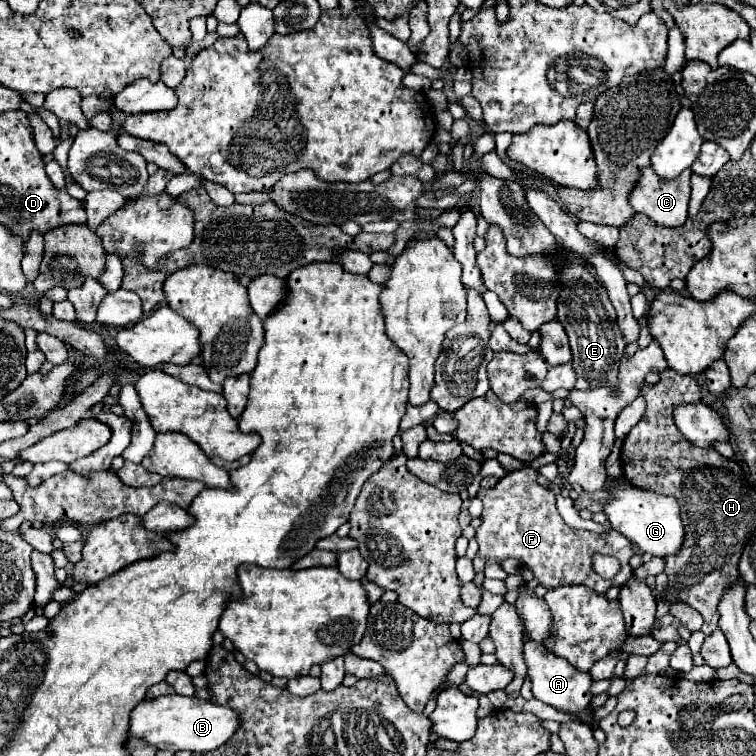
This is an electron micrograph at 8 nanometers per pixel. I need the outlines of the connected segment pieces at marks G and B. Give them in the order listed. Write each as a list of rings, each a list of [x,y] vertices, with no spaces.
[[[607,481],[607,489],[611,493],[611,501],[603,511],[609,519],[609,525],[631,539],[631,543],[635,543],[641,553],[651,553],[653,557],[665,559],[681,551],[685,541],[685,525],[681,521],[681,507],[675,497],[657,495],[653,491],[643,491],[633,485],[615,487],[615,481]]]
[[[161,695],[157,699],[141,701],[129,717],[129,735],[137,739],[145,739],[149,745],[157,749],[169,751],[211,751],[223,745],[239,727],[239,717],[233,709],[215,705],[211,701],[203,701],[197,697],[185,695]]]

